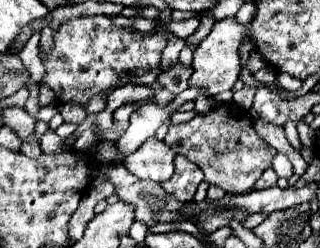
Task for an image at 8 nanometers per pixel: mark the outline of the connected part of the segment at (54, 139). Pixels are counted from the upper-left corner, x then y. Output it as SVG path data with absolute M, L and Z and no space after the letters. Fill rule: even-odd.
M49 128L49 130L41 136L41 150L43 150L45 154L55 154L55 152L67 148L67 146L69 146L69 140L59 138L59 136L55 134L55 128Z

